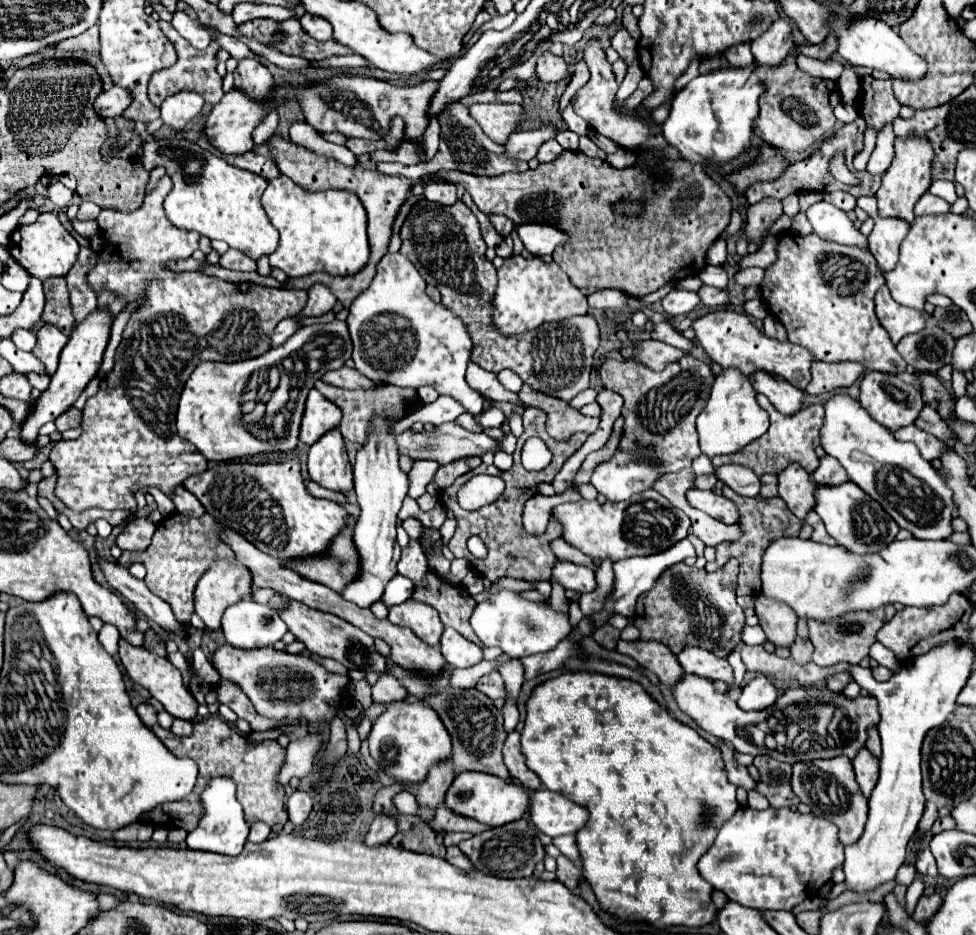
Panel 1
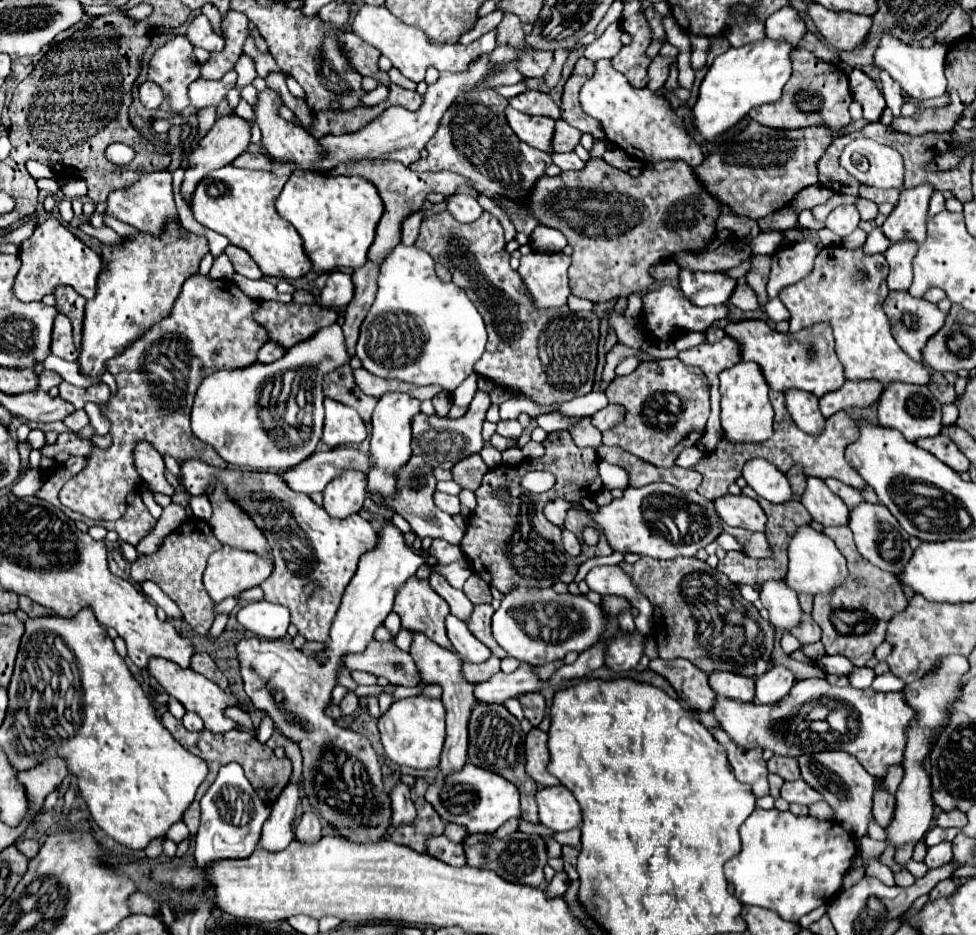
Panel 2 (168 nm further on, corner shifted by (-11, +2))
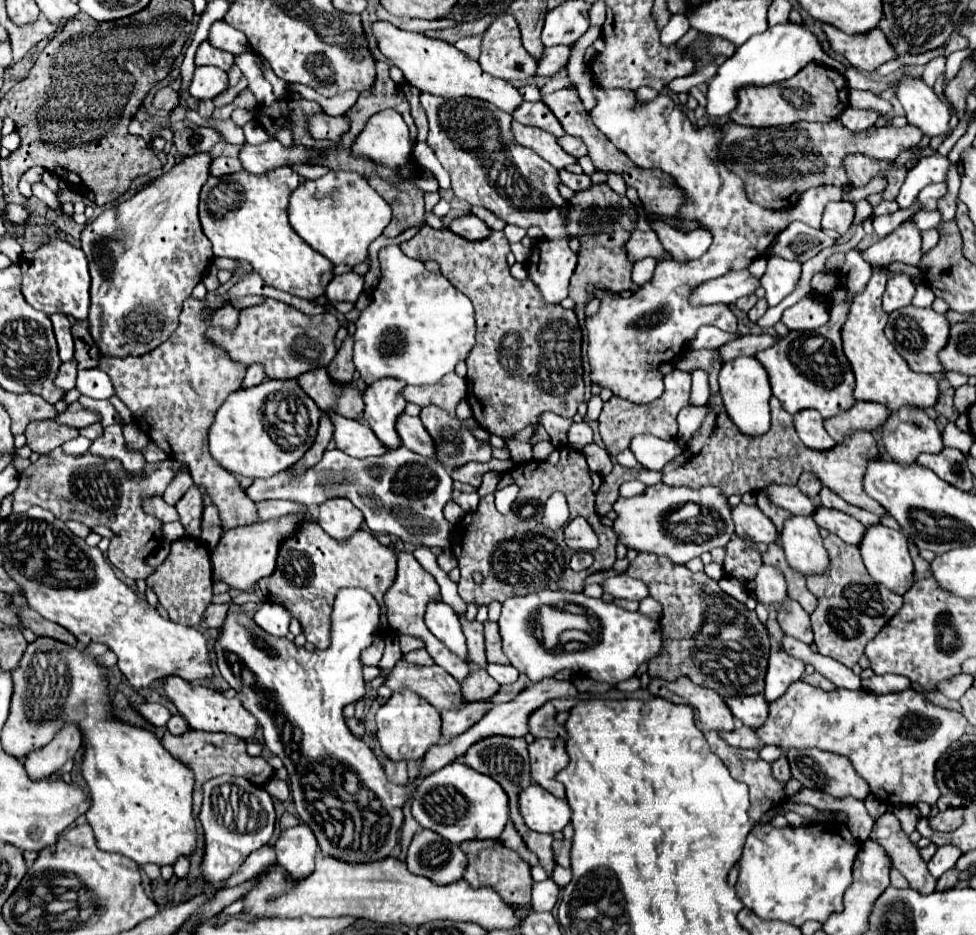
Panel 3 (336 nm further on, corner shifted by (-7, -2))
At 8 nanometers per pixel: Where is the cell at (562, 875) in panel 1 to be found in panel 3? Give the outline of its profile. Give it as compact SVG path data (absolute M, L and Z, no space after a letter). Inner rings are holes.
M555 840L553 842L553 854L555 854L555 862L563 868L569 868L569 850L571 850L571 842L569 840Z

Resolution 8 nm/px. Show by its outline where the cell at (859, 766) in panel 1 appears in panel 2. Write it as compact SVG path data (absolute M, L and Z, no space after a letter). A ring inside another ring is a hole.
M875 778L875 794L873 794L873 816L879 826L887 826L893 816L893 806L895 806L895 796L891 796L883 788L883 778Z

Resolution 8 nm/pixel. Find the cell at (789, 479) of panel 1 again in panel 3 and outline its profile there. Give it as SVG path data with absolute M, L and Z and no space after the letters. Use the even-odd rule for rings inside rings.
M817 508L817 512L813 514L813 520L817 522L819 528L825 528L831 534L837 534L843 542L853 544L853 546L859 546L859 542L863 540L863 534L867 530L859 520L847 516L839 510L829 510L829 508Z

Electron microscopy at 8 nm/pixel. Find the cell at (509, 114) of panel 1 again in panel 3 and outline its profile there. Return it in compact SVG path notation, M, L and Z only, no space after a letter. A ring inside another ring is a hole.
M513 122L513 136L521 146L527 146L531 150L535 150L541 158L545 158L551 166L555 166L557 170L565 168L567 164L577 164L577 160L573 156L569 156L559 144L557 138L549 132L543 132L539 128L531 128L531 126L523 126L519 122Z

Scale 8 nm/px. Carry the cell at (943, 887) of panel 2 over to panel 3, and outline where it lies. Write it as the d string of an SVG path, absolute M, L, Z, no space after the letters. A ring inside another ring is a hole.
M951 868L951 870L947 870L939 880L937 880L937 888L936 891L943 892L943 890L949 890L949 888L953 888L957 882L959 882L959 870L955 870L955 868Z

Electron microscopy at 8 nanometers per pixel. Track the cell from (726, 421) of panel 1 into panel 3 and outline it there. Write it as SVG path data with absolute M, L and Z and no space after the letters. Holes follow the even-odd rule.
M739 356L731 362L725 362L721 368L721 374L719 374L719 386L721 386L721 396L723 396L723 404L727 408L727 414L743 434L761 436L769 430L771 384L767 370L755 356Z

